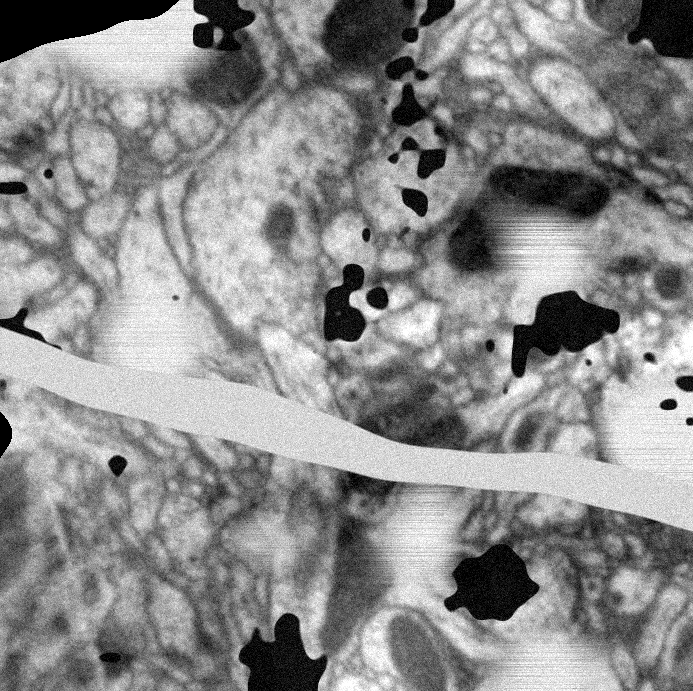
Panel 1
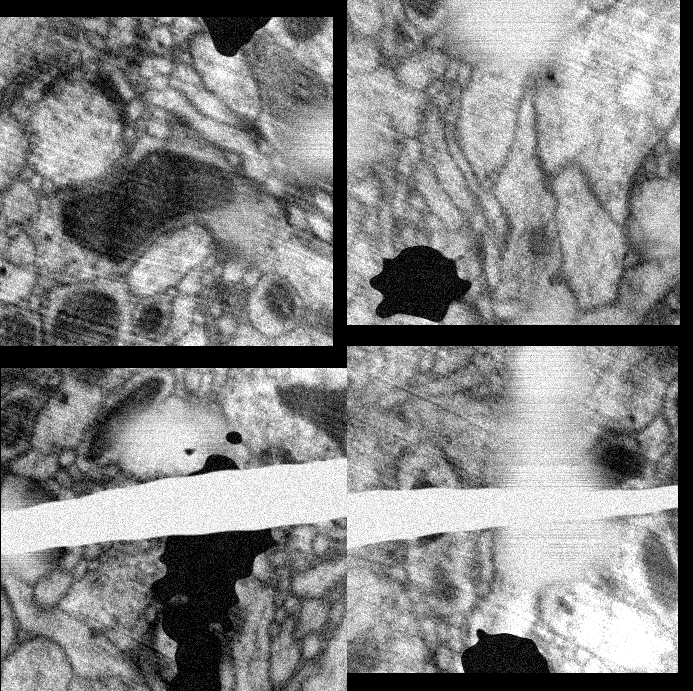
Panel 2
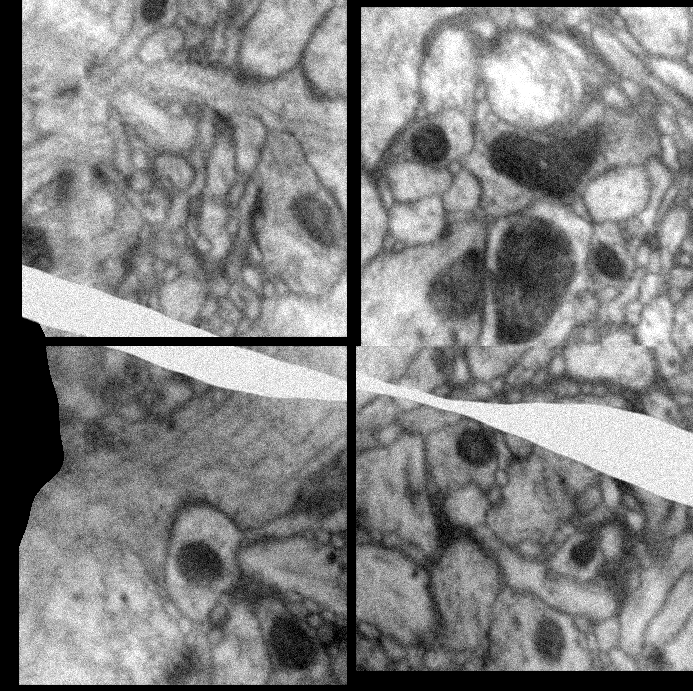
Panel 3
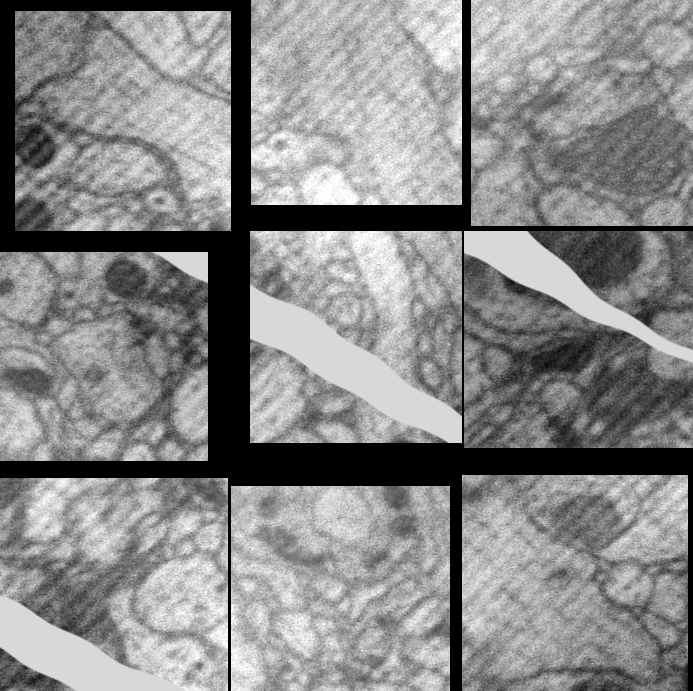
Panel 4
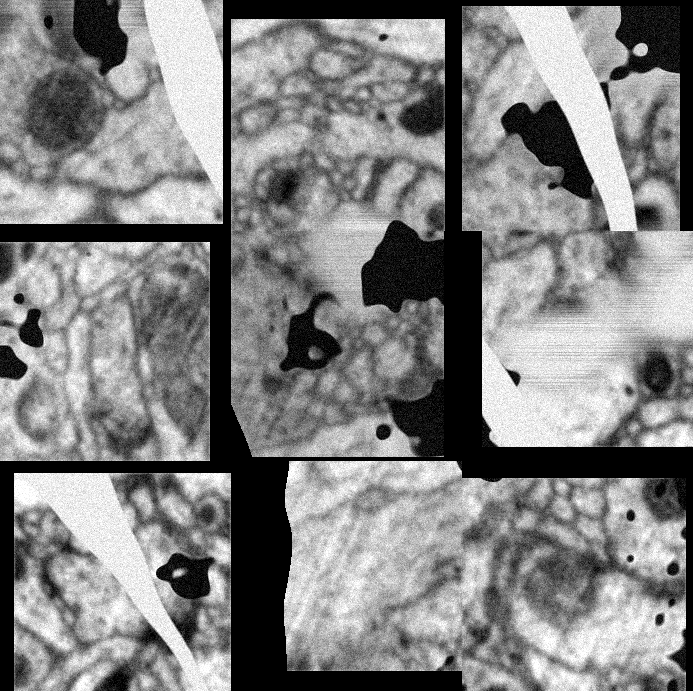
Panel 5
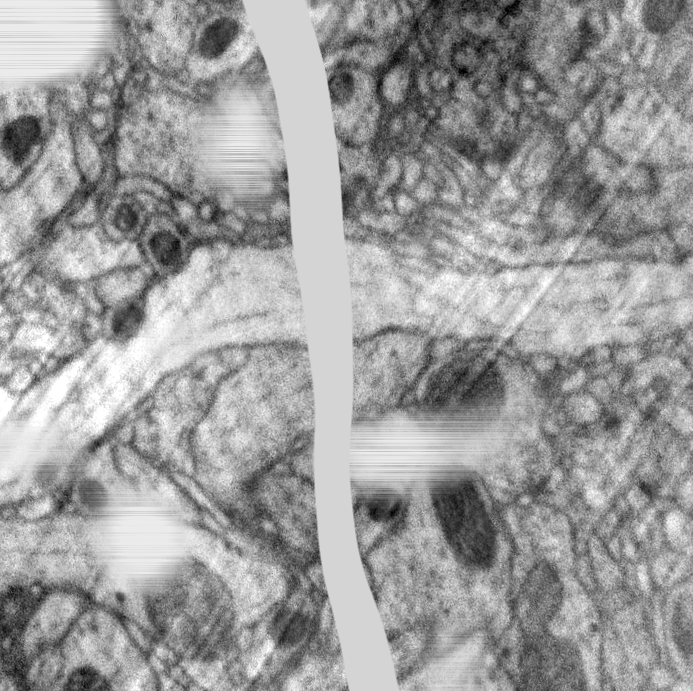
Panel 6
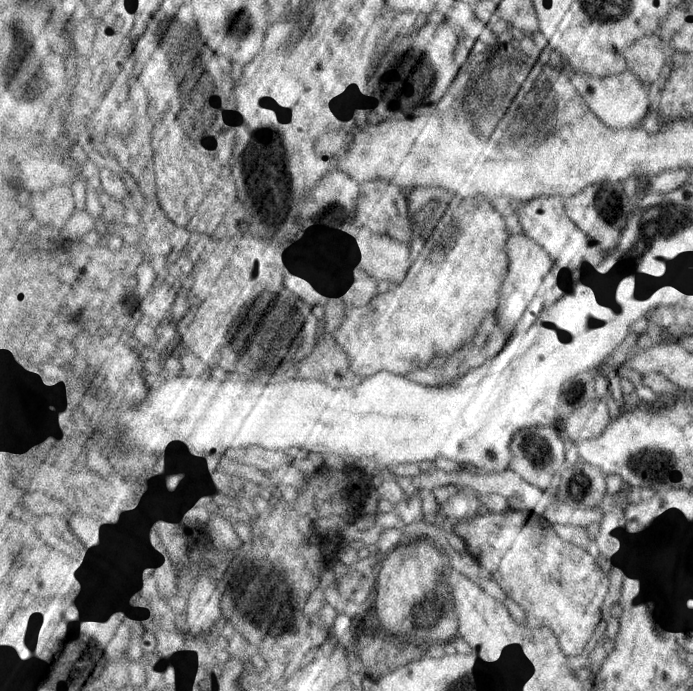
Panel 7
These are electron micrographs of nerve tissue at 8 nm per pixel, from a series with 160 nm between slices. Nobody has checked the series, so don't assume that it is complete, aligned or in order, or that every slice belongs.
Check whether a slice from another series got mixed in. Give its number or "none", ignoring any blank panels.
none

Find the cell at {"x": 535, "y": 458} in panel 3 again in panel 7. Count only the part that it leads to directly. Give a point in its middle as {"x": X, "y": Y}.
{"x": 559, "y": 585}

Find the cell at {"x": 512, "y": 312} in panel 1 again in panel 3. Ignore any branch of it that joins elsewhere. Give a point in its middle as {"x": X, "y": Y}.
{"x": 624, "y": 193}

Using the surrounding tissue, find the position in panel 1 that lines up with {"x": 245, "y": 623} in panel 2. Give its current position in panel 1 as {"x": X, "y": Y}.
{"x": 683, "y": 581}

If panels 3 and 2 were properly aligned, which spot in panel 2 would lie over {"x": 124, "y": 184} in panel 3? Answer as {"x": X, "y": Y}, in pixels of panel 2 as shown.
{"x": 368, "y": 211}

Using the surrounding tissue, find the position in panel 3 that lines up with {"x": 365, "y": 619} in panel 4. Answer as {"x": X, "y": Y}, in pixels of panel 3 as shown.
{"x": 191, "y": 202}

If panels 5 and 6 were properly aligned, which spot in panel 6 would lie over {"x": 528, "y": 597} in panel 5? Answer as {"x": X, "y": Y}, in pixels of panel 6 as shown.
{"x": 231, "y": 601}

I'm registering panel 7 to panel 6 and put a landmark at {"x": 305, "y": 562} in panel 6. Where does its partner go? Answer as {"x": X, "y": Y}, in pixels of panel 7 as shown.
{"x": 383, "y": 155}

